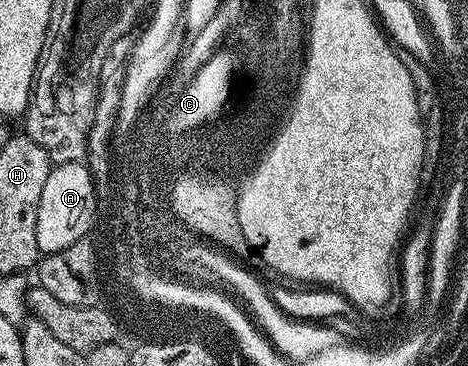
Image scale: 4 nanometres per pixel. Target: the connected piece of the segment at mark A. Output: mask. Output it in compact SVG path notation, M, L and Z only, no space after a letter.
M83 161L53 165L46 176L46 184L42 187L42 200L38 200L36 239L41 255L62 252L70 248L70 244L88 236L95 217L95 184L88 166Z

